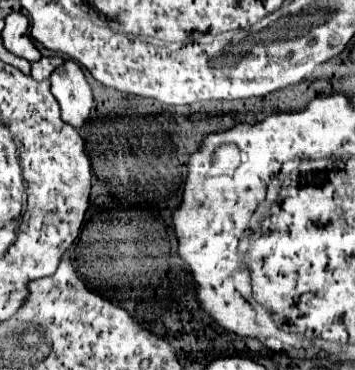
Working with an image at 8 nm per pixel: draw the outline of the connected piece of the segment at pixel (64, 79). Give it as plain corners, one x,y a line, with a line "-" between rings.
67,59
63,67
59,67
59,71
51,73
49,81
51,93
61,105
63,121
71,123
73,127
81,127
91,113
93,95
79,65

